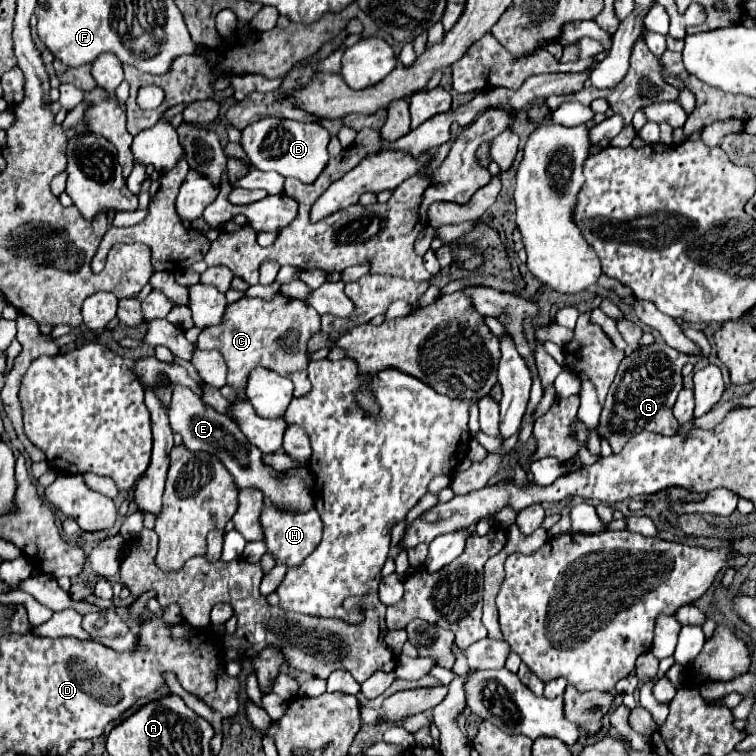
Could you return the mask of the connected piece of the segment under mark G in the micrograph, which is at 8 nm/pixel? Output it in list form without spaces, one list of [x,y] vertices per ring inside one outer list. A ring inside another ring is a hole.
[[[662,340],[654,342],[648,348],[634,350],[630,356],[622,360],[614,384],[608,390],[602,416],[598,422],[598,436],[608,440],[614,454],[618,454],[624,448],[624,444],[642,430],[660,432],[664,436],[678,434],[680,426],[672,414],[672,406],[682,390],[678,388],[680,370],[688,362],[696,364],[698,358],[686,358],[684,354],[670,350],[670,346],[666,346],[666,342]]]

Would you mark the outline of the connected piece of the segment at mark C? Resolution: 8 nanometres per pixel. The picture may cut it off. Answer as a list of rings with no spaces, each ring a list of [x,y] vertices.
[[[278,296],[272,302],[262,298],[240,298],[230,304],[226,310],[226,322],[222,326],[204,328],[198,338],[200,350],[218,350],[224,354],[228,364],[228,386],[242,390],[246,378],[254,366],[264,366],[274,370],[294,382],[294,396],[302,398],[312,390],[308,380],[308,356],[306,342],[312,334],[318,332],[320,316],[316,310],[310,310],[302,300],[292,300]]]

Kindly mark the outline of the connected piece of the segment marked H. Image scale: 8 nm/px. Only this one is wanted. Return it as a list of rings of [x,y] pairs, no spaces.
[[[270,504],[264,506],[262,512],[262,528],[264,528],[264,542],[268,546],[268,552],[276,556],[278,564],[286,566],[298,566],[314,552],[314,548],[320,544],[322,536],[322,520],[316,510],[310,512],[278,512]]]

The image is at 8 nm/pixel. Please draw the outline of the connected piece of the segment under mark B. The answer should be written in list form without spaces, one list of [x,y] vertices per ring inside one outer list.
[[[264,118],[242,130],[242,148],[248,154],[252,166],[264,172],[274,170],[286,178],[294,176],[304,184],[316,182],[320,172],[326,168],[328,142],[330,142],[330,134],[318,122]]]

